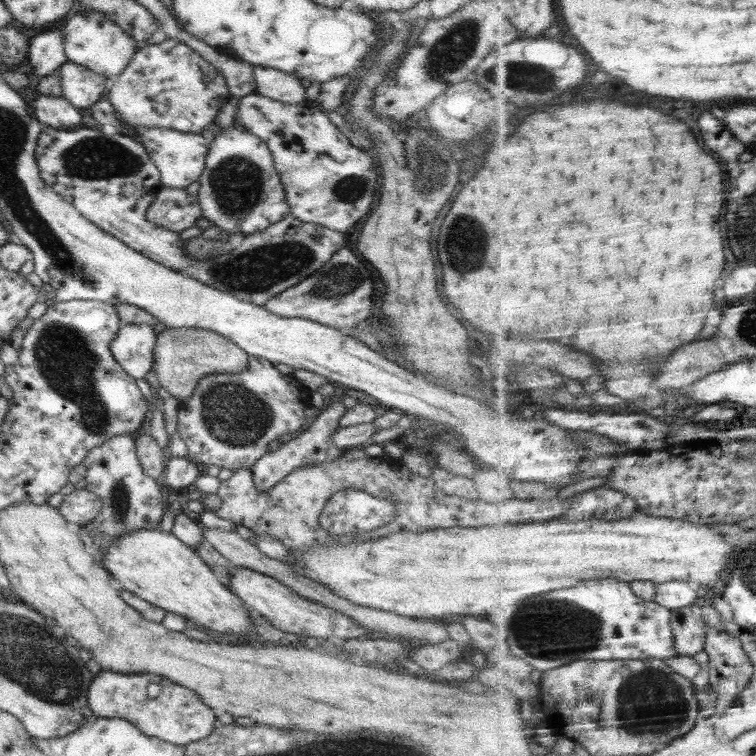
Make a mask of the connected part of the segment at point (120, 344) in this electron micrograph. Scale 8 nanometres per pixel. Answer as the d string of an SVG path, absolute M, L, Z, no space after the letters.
M121 322L116 338L110 344L112 355L130 376L145 378L152 370L157 335L152 324Z

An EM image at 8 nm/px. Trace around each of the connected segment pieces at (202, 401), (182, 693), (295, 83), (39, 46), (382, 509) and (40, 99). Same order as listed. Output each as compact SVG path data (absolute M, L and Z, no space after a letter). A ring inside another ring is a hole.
M248 355L248 367L238 373L218 373L202 377L192 396L180 402L177 431L188 449L188 458L204 471L209 466L228 469L251 468L266 452L267 445L284 434L300 430L306 422L306 408L311 405L310 390L280 373L273 362Z
M102 669L90 684L87 702L96 717L122 718L138 728L141 734L178 746L207 738L218 725L216 716L218 712L205 706L198 694L157 674L116 674ZM150 684L164 686L164 692L156 698L150 698L148 696Z
M254 65L256 93L284 104L307 103L306 83L294 76L267 66Z
M55 27L50 30L42 30L40 32L32 33L29 39L28 60L32 66L31 76L37 83L42 77L46 77L54 72L57 72L62 64L68 61L66 53L64 52L64 36L62 27Z
M350 488L326 501L319 525L330 535L360 533L384 527L395 520L396 515L396 506L392 502Z
M35 95L30 102L32 116L42 126L76 128L82 124L82 113L62 95Z

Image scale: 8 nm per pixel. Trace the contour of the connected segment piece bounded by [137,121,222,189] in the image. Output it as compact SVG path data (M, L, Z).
M213 121L210 122L208 128L204 128L198 134L196 132L180 132L180 130L162 126L143 128L137 134L137 139L157 166L162 185L166 188L186 189L191 183L198 181L199 176L202 175L206 164L206 152L209 150L210 142L218 136L218 133L222 133L222 130L218 123Z

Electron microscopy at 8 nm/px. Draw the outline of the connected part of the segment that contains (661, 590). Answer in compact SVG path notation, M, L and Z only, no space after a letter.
M672 580L658 584L654 600L675 612L694 605L703 592L688 580Z

